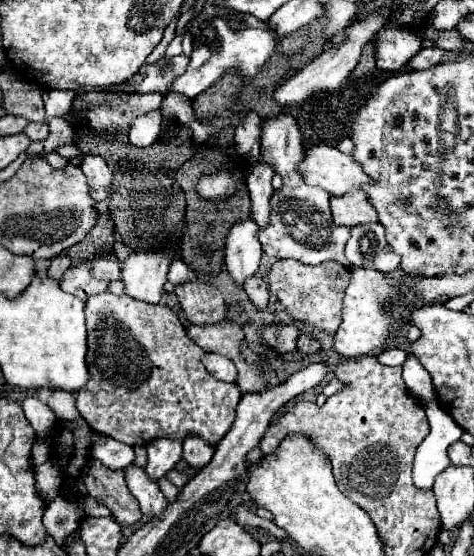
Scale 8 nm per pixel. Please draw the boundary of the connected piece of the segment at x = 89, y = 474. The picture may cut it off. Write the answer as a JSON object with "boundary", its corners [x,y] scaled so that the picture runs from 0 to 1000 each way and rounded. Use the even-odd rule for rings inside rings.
{"boundary":[[[194,826],[186,836],[190,840],[181,844],[181,854],[173,862],[186,890],[198,894],[207,905],[224,908],[236,919],[236,930],[257,948],[283,944],[300,930],[300,919],[291,912],[291,901],[274,890],[266,876],[262,851],[236,847],[203,826]]]}

